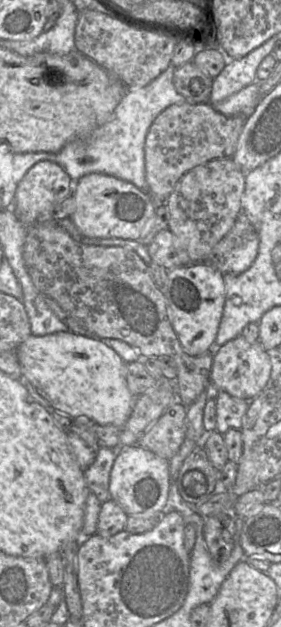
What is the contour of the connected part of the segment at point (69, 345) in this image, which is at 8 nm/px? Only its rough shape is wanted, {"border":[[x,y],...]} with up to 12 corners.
{"border":[[32,334],[21,374],[56,411],[123,428],[127,363],[99,338]]}

